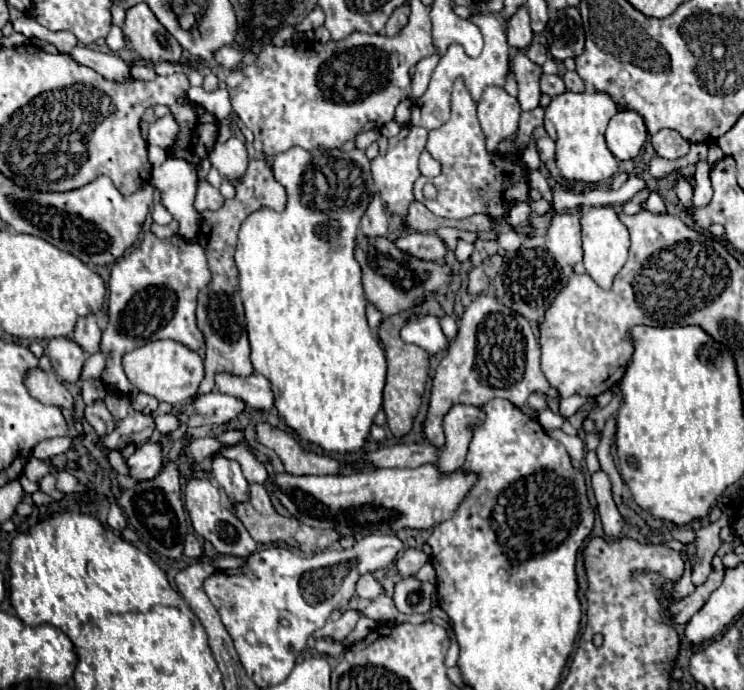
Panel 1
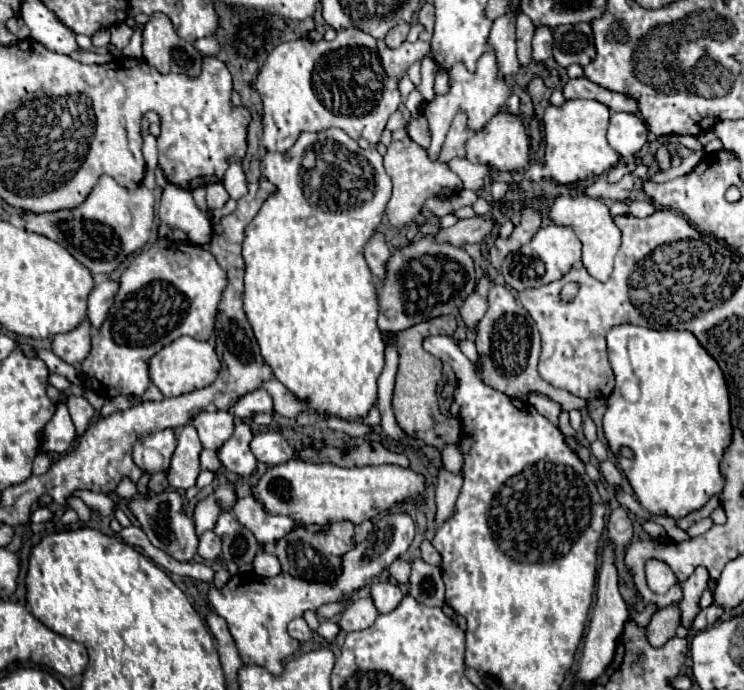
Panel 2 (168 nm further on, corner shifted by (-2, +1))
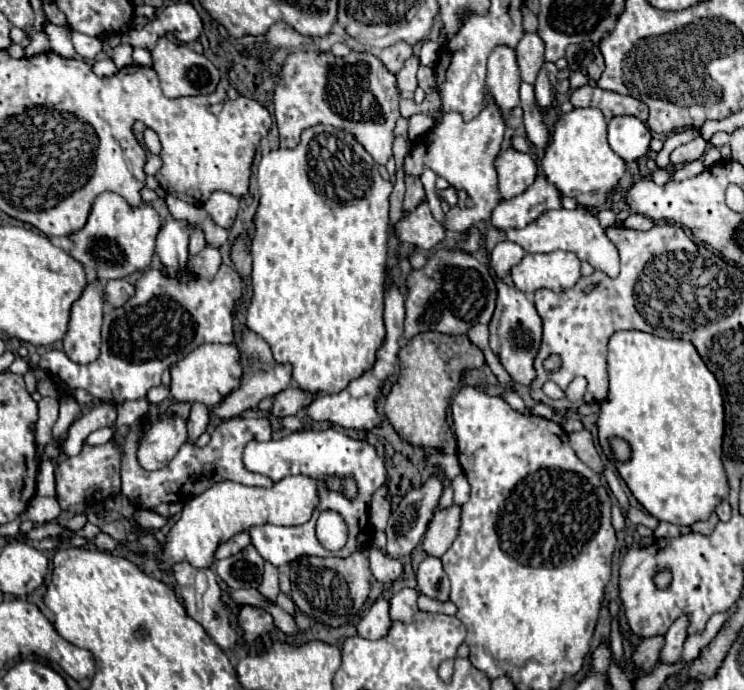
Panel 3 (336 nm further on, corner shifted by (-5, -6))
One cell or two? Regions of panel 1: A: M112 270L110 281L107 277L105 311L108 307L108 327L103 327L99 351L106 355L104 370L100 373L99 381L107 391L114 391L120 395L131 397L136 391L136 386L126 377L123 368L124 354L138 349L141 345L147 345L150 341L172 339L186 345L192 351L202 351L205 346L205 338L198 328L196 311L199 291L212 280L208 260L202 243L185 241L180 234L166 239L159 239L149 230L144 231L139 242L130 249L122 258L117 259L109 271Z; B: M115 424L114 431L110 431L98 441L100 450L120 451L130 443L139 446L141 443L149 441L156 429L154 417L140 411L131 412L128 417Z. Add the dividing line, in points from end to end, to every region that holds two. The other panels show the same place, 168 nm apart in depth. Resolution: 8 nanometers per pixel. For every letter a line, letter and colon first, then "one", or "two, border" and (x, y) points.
A: one
B: one

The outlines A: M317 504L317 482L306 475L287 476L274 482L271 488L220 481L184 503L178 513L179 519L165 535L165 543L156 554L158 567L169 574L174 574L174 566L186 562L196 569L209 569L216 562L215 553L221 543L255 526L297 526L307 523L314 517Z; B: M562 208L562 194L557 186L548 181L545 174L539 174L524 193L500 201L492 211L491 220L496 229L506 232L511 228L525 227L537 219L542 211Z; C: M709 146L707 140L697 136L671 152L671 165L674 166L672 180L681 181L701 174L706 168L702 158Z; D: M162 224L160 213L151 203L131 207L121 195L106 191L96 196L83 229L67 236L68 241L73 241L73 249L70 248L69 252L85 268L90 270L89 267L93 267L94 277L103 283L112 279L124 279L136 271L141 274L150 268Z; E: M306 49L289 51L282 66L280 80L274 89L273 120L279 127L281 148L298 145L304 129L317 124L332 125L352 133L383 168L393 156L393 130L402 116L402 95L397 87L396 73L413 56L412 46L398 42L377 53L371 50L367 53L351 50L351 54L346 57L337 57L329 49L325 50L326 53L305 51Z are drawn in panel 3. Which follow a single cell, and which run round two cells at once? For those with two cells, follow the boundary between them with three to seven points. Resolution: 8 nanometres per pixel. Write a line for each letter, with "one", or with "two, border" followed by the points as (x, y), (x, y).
A: one
B: one
C: two, border (701, 160), (697, 158), (674, 166)
D: one
E: two, border (376, 53), (376, 58), (395, 74)

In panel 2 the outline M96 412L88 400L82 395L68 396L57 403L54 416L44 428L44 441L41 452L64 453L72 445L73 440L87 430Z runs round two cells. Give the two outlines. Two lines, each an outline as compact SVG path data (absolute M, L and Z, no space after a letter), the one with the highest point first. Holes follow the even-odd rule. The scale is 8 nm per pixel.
M82 395L64 397L62 398L62 402L66 403L68 413L76 428L76 434L79 436L82 435L87 430L87 427L91 425L92 420L96 418L93 406Z
M59 402L57 403L56 413L44 428L41 452L48 453L51 456L53 453L64 453L77 436L66 403Z

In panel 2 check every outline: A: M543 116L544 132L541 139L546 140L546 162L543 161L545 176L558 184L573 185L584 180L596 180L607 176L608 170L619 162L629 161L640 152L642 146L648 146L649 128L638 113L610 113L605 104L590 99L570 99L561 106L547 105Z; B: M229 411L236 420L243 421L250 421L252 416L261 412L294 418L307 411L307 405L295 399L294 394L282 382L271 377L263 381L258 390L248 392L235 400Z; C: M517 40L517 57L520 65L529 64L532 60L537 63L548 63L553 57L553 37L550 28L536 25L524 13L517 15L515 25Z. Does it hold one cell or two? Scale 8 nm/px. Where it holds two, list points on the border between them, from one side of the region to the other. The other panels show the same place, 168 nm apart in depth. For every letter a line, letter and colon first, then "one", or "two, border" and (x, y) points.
A: two, border (611, 113), (608, 118), (606, 141), (621, 159)
B: two, border (261, 386), (269, 396), (273, 412)
C: two, border (537, 27), (531, 39), (531, 57), (533, 59)

